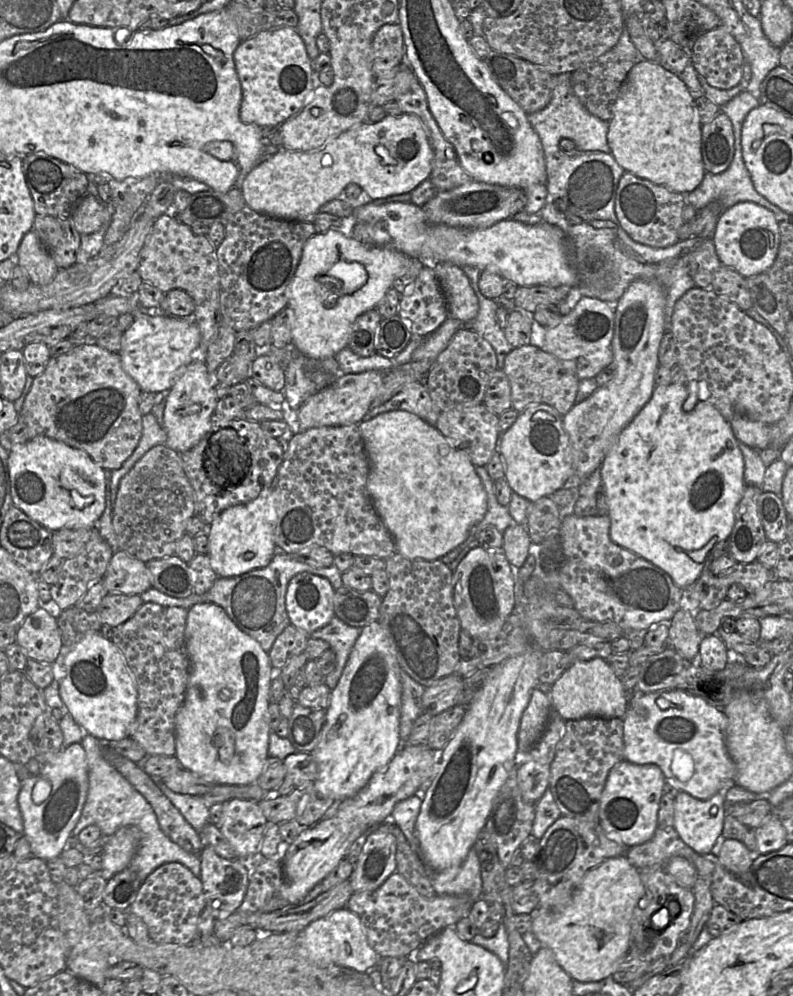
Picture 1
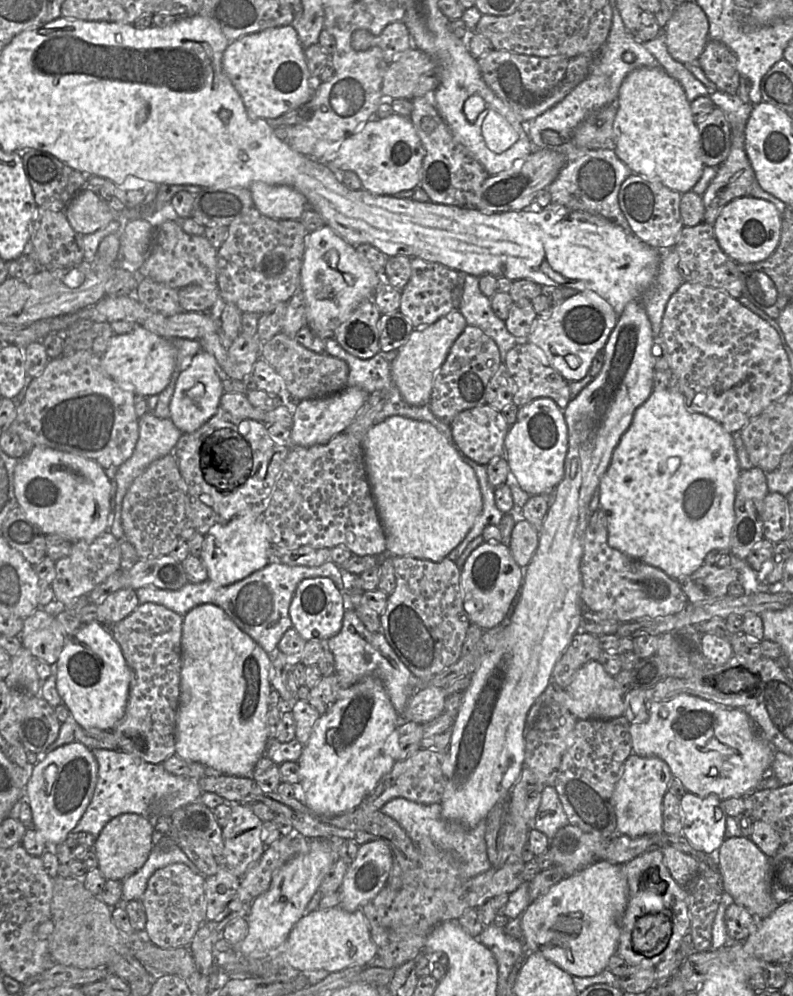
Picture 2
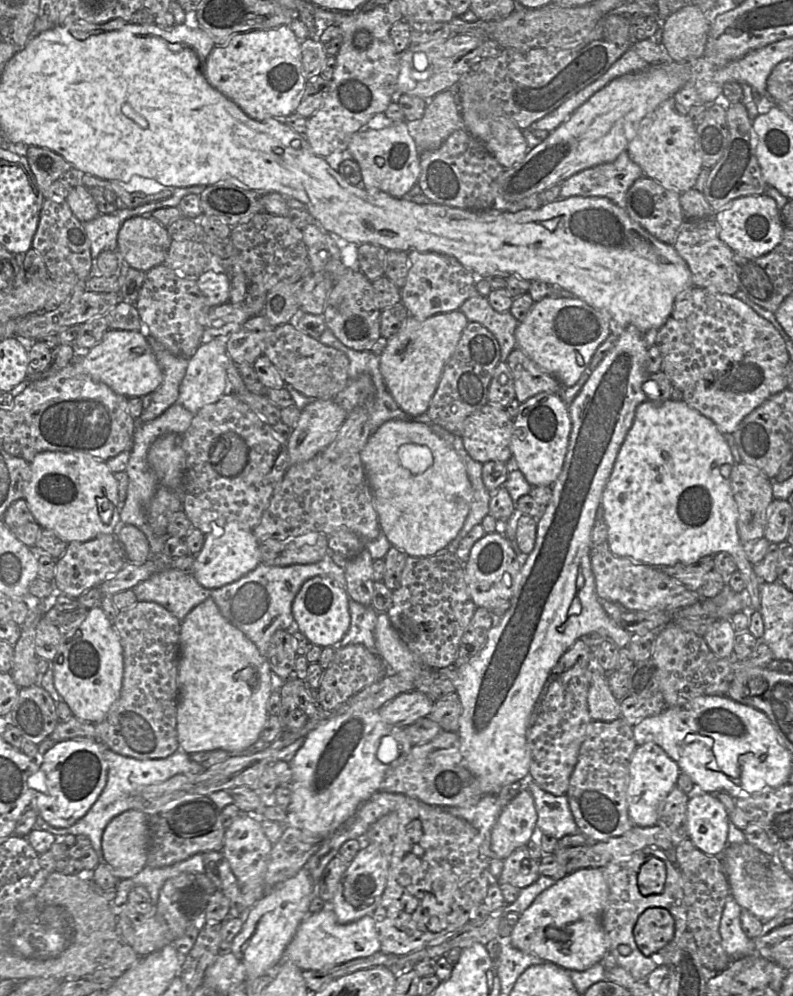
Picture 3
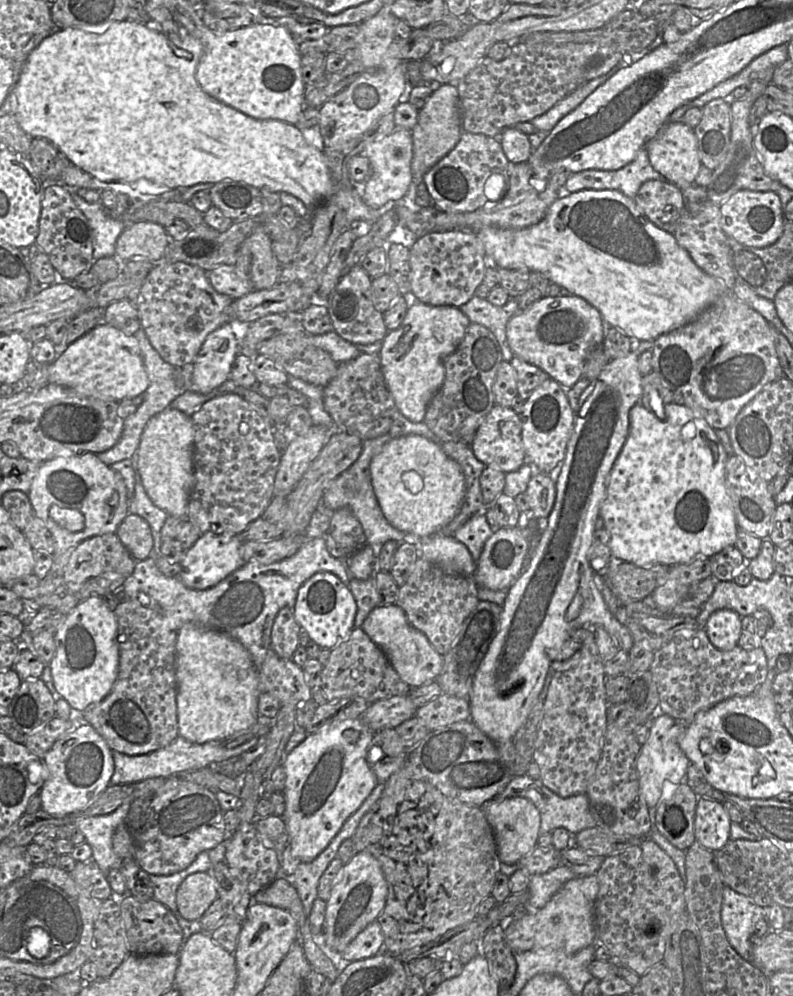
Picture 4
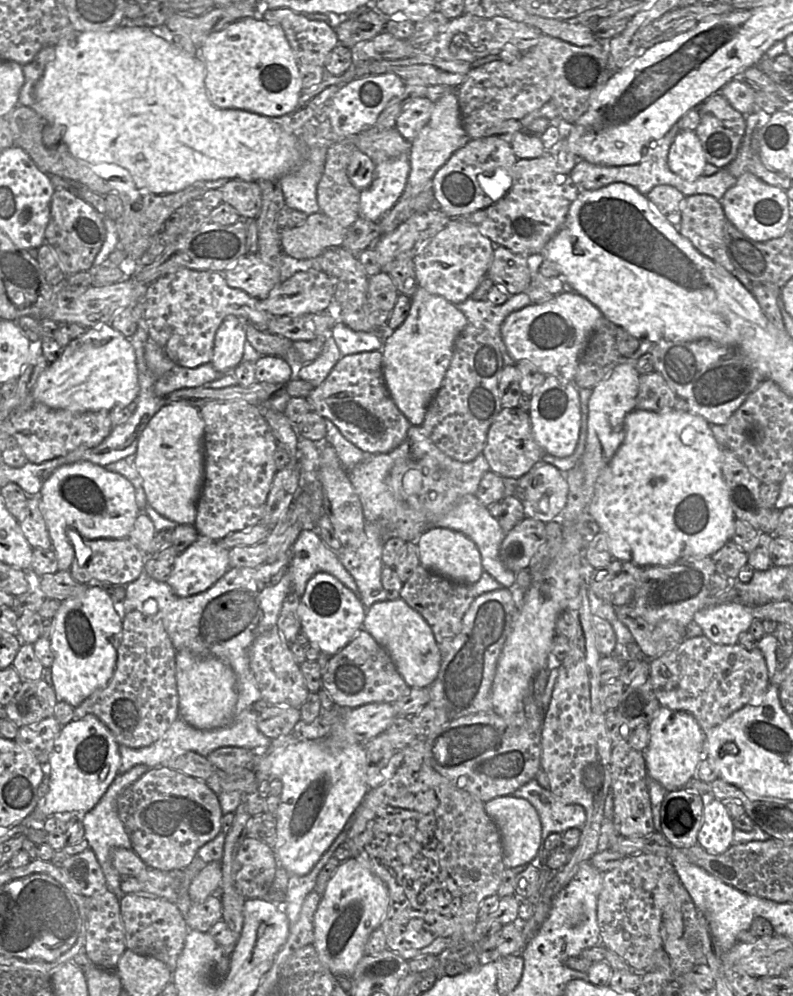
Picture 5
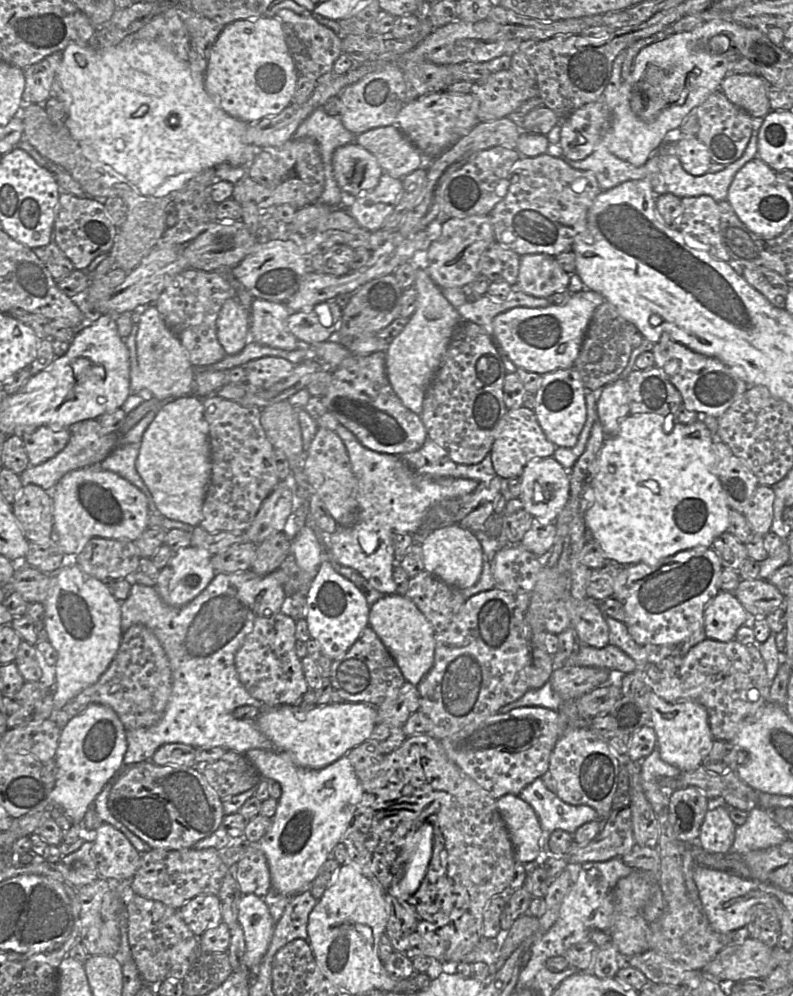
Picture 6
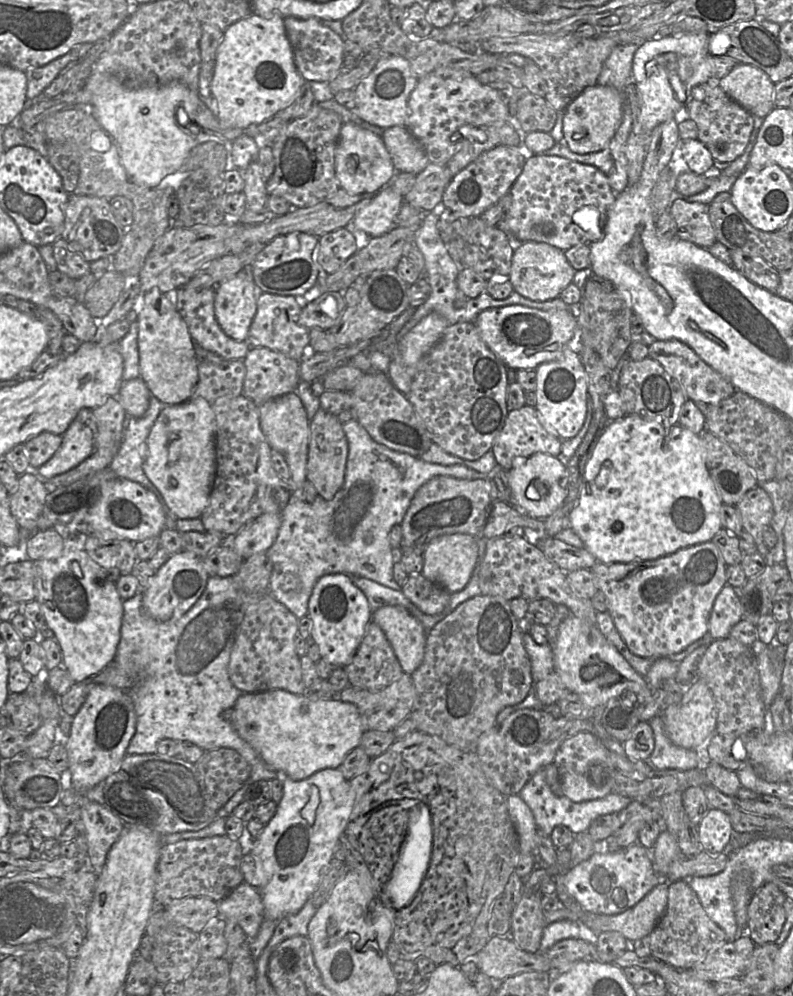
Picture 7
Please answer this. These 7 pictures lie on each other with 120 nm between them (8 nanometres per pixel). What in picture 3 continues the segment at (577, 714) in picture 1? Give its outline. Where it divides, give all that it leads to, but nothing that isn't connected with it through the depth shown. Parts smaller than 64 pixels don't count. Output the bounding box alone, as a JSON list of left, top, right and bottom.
[588,664,621,722]

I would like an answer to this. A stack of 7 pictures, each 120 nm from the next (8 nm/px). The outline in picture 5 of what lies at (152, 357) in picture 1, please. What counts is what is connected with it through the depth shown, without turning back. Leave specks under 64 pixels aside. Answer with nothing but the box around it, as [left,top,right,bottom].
[32,324,139,412]

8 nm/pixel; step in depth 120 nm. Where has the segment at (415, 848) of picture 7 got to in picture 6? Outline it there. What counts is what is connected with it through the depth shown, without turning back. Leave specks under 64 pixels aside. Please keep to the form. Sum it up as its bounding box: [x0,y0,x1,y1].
[400,822,433,894]

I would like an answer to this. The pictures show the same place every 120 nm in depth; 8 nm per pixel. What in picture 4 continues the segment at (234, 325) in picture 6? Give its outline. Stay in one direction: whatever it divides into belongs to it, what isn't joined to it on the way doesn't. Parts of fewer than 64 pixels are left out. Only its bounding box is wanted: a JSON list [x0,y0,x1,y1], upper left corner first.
[190,323,238,395]

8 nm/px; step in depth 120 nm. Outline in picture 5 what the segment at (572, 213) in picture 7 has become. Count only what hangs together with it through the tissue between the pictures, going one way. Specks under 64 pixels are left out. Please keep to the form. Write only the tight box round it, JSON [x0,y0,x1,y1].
[457,151,582,258]

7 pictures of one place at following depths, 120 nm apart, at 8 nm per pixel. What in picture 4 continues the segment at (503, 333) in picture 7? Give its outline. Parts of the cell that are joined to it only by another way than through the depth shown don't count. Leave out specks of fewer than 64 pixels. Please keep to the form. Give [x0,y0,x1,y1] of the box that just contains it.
[506,296,607,389]

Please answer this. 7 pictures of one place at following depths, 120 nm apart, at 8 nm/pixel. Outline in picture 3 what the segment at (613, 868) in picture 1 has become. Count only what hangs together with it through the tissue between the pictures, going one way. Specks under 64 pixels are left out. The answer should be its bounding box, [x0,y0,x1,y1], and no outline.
[509,868,610,971]

